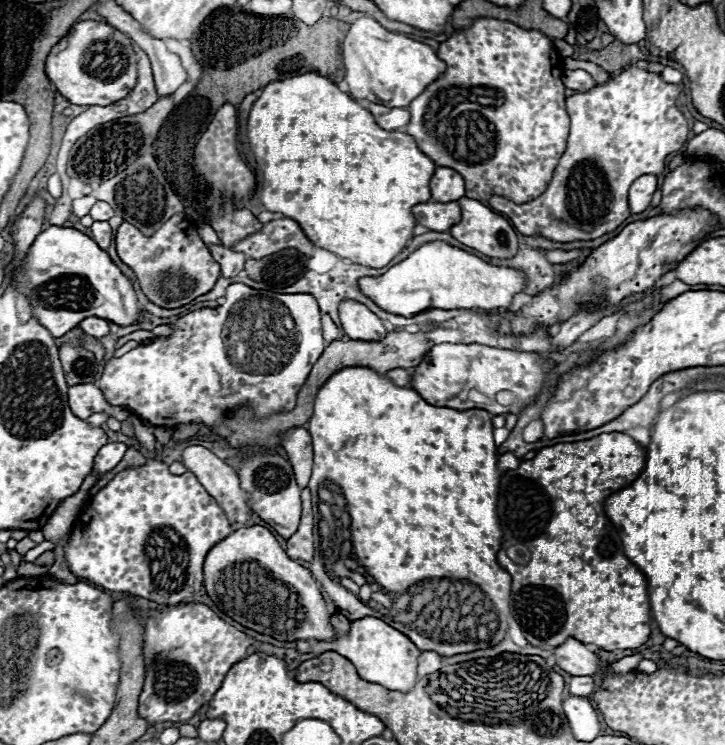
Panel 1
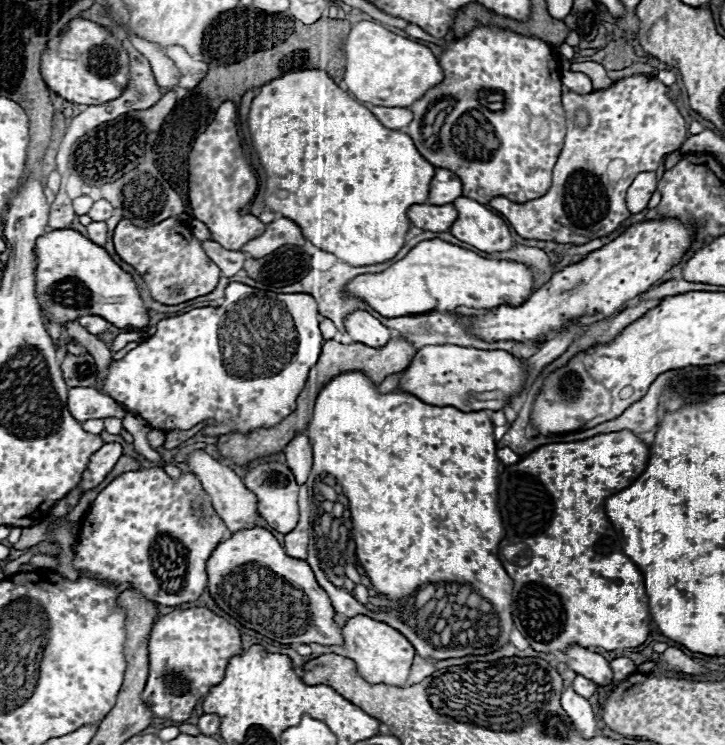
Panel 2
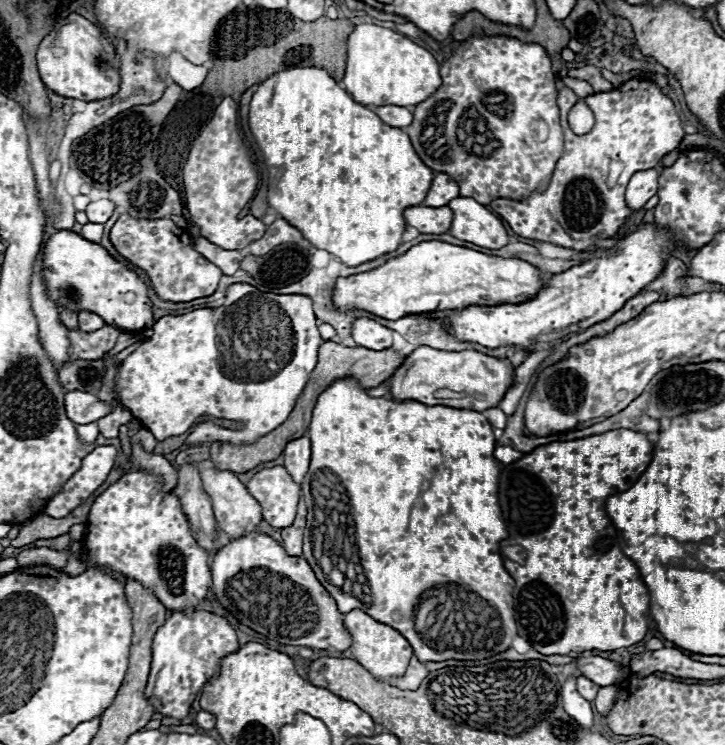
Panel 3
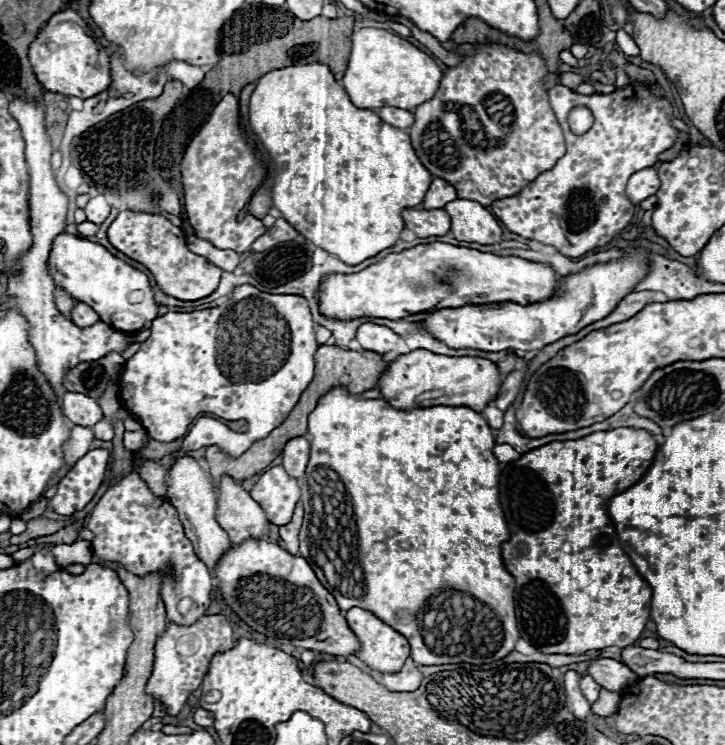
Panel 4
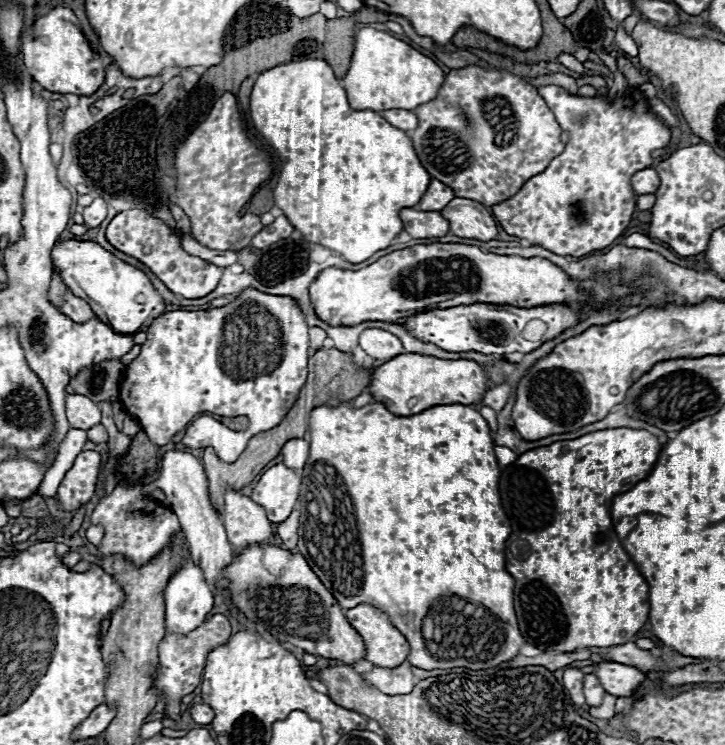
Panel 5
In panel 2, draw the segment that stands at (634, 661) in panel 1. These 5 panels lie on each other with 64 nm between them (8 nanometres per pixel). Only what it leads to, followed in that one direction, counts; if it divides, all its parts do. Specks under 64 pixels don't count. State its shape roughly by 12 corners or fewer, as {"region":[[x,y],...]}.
{"region":[[627,657],[610,662],[614,683],[636,671],[636,664]]}

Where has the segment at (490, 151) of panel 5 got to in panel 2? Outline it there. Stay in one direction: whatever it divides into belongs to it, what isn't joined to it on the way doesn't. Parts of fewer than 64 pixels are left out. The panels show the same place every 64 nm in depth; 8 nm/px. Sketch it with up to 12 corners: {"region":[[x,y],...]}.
{"region":[[478,26],[406,126],[462,196],[544,196],[566,136],[552,48]]}

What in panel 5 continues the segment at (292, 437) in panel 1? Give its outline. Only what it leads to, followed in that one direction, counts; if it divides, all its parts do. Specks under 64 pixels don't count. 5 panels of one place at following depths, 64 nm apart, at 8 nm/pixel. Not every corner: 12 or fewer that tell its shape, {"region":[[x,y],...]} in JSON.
{"region":[[304,438],[284,444],[284,464],[302,470],[310,444]]}

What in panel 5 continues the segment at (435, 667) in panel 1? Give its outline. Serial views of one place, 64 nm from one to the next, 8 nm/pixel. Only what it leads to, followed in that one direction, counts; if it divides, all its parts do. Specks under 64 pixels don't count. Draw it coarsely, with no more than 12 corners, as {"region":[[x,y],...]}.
{"region":[[372,668],[362,676],[384,694],[408,694],[418,682],[400,668]]}

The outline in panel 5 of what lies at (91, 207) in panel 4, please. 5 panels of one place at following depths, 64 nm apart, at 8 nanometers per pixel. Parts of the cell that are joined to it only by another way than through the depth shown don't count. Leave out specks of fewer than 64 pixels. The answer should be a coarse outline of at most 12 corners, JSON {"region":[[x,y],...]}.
{"region":[[94,198],[84,208],[84,224],[90,228],[100,226],[106,218],[106,202]]}

